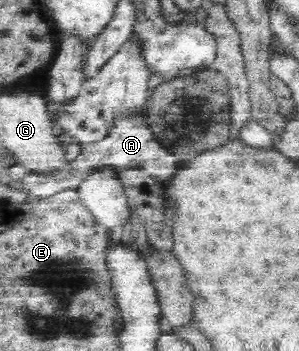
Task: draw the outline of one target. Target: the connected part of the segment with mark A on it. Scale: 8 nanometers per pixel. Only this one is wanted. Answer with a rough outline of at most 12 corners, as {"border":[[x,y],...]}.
{"border":[[145,116],[84,145],[75,160],[30,172],[25,198],[78,189],[95,170],[141,168],[159,184],[178,172]]}

